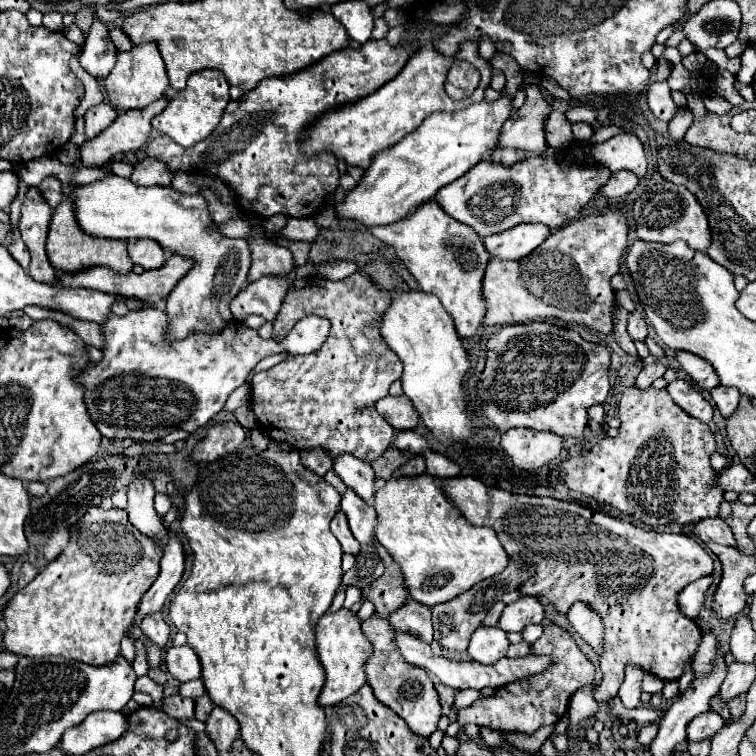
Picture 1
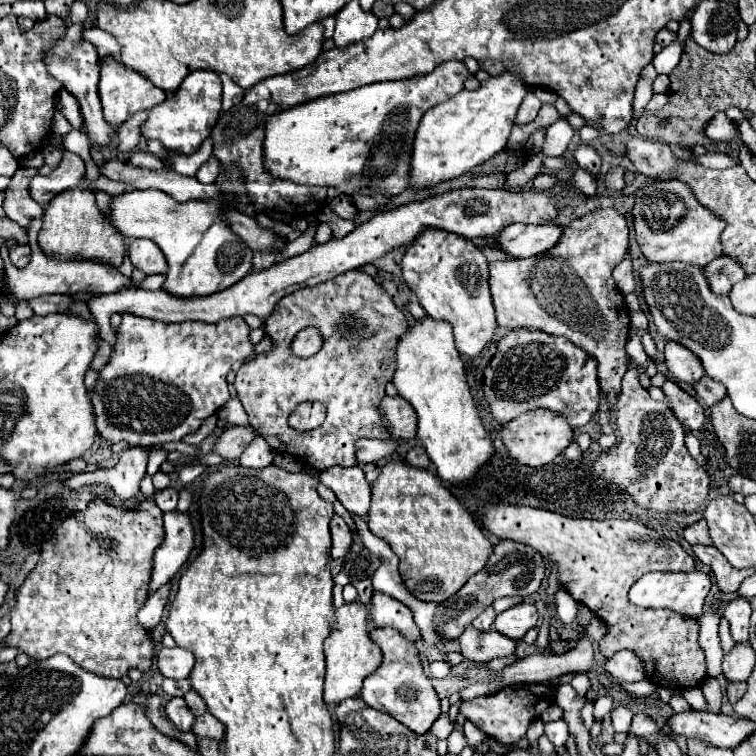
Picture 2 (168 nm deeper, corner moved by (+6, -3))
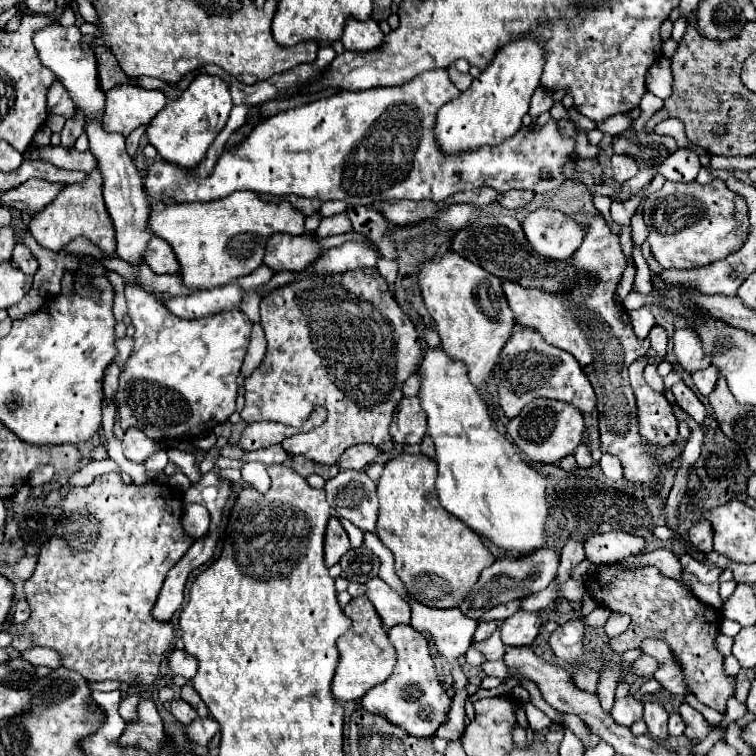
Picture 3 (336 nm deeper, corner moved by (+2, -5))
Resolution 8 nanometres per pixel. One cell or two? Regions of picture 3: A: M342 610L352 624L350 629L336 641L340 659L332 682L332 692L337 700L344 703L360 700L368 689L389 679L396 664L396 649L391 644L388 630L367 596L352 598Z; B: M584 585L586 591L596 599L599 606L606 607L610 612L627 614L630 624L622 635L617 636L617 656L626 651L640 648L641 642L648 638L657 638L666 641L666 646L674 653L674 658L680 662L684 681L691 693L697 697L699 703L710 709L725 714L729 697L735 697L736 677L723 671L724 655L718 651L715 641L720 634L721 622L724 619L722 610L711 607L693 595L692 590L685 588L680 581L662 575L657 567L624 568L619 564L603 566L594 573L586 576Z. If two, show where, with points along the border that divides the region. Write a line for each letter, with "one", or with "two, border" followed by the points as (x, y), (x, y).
A: one
B: one

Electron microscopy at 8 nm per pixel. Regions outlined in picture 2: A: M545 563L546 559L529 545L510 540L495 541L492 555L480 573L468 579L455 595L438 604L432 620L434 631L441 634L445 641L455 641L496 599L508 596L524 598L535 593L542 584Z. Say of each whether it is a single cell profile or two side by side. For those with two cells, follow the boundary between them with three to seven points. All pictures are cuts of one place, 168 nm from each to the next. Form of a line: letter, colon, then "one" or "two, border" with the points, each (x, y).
A: one

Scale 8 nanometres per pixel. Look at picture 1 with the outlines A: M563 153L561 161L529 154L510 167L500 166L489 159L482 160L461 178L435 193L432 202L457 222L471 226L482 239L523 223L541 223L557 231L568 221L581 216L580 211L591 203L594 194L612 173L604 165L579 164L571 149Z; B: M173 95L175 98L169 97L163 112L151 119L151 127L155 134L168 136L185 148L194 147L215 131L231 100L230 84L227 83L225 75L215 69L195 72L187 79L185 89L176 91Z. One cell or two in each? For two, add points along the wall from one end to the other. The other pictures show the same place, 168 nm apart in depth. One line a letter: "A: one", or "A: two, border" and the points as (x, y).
A: one
B: one

